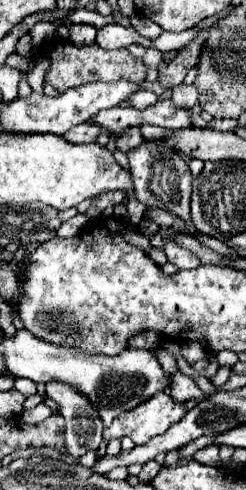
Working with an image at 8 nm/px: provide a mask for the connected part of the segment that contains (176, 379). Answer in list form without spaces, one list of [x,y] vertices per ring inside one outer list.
[[[174,373],[172,375],[172,387],[170,387],[170,397],[174,401],[180,401],[180,403],[186,403],[190,399],[202,399],[204,393],[200,391],[200,387],[184,373]]]

